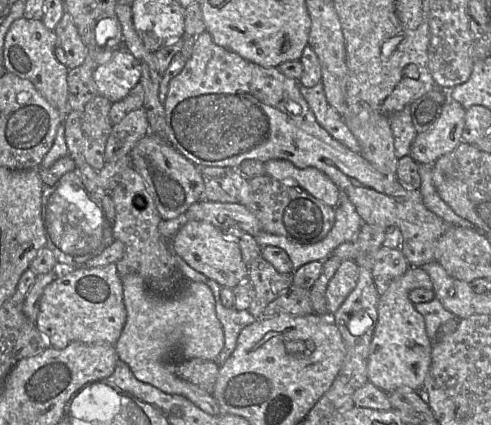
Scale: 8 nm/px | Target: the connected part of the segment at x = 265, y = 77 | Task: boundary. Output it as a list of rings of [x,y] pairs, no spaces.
[[[206,30],[194,38],[190,58],[170,80],[163,107],[166,141],[196,166],[235,168],[247,159],[263,163],[270,159],[285,159],[297,168],[314,167],[322,171],[347,195],[363,223],[400,230],[401,244],[398,248],[410,267],[421,268],[435,261],[439,238],[450,226],[455,226],[428,210],[419,190],[408,190],[396,177],[382,174],[360,153],[353,152],[322,128],[300,93],[298,80],[286,77],[277,67],[260,66],[217,45]]]

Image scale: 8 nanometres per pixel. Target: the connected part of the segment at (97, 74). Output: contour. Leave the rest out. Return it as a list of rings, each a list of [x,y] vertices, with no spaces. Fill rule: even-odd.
[[[124,46],[115,48],[111,58],[93,73],[97,93],[111,103],[122,100],[140,82],[140,77],[138,60]]]

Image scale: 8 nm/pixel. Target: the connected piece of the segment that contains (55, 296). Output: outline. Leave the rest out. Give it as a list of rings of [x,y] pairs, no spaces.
[[[115,263],[101,267],[78,267],[58,276],[44,290],[35,321],[49,347],[63,349],[71,343],[108,343],[118,340],[127,318],[123,285]]]

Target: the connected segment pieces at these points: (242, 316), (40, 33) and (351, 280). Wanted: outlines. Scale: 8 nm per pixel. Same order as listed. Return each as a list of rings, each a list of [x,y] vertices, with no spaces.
[[[214,296],[216,315],[219,319],[224,333],[224,346],[216,358],[216,363],[222,365],[235,349],[237,338],[243,328],[253,323],[256,318],[246,310],[226,308],[220,300]]]
[[[24,17],[15,20],[5,36],[3,62],[7,72],[33,83],[49,104],[59,111],[63,124],[71,111],[67,84],[69,69],[63,63],[63,50],[59,47],[55,32],[47,29],[42,20],[30,20]]]
[[[343,260],[326,288],[327,314],[334,314],[356,286],[359,268],[354,260]]]

